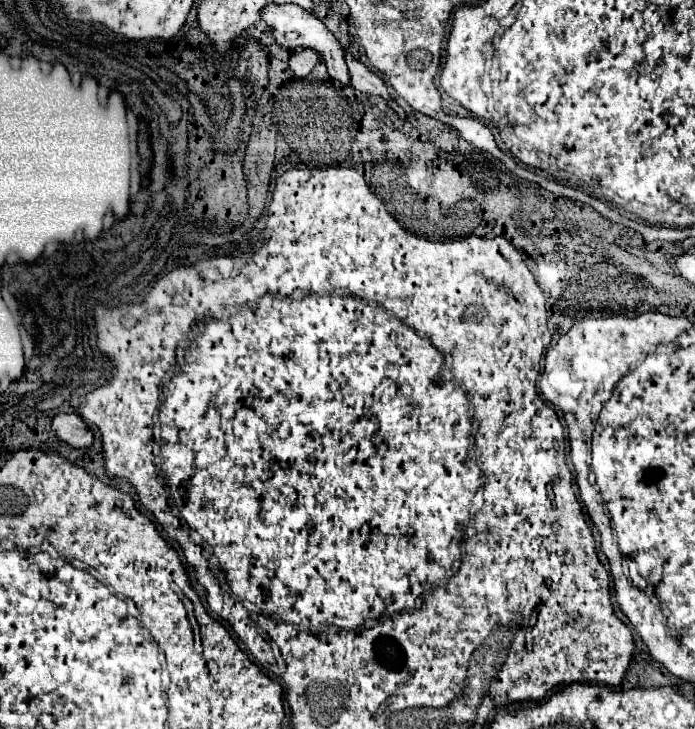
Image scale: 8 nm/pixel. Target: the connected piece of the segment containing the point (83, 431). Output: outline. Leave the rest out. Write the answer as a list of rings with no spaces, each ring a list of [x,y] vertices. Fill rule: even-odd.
[[[60,413],[52,419],[52,429],[56,431],[56,435],[66,441],[72,447],[88,447],[92,445],[92,431],[86,427],[84,419],[76,413],[66,415]]]

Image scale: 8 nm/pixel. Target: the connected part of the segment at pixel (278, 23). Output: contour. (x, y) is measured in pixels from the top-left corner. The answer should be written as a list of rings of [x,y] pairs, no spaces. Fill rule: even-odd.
[[[268,3],[262,9],[262,19],[268,23],[268,27],[274,33],[276,43],[280,43],[286,49],[296,49],[296,47],[312,47],[316,51],[322,53],[326,67],[328,67],[328,75],[332,79],[338,79],[342,85],[350,85],[350,75],[348,75],[348,67],[346,67],[346,59],[344,59],[344,49],[342,45],[336,41],[336,37],[322,25],[320,19],[316,19],[312,13],[304,11],[298,5],[286,3],[286,5],[276,5],[276,3]]]

